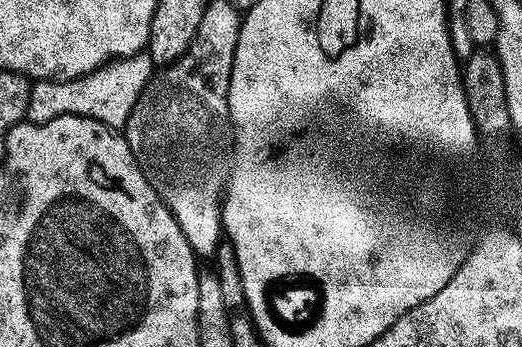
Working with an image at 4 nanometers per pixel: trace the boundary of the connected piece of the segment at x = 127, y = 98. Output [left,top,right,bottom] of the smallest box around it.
[26,51,155,129]

